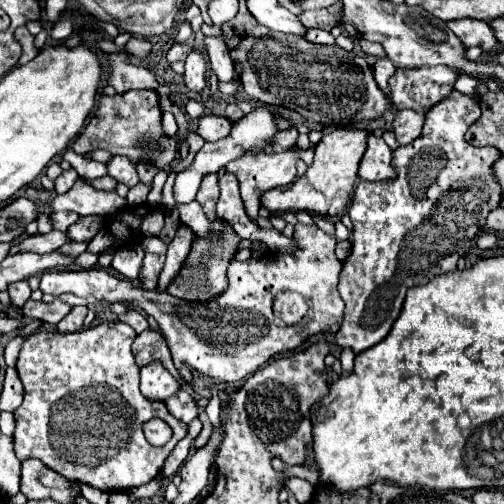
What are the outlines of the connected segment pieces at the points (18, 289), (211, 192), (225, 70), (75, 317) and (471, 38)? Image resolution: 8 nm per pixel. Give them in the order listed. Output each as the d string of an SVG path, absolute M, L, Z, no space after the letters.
M20 280L20 282L16 282L16 284L10 284L10 286L8 286L8 294L10 294L12 304L14 304L14 306L18 306L18 308L22 308L22 306L24 306L24 302L30 298L32 290L30 290L30 286L28 286L28 282L26 282L26 280Z
M208 174L204 176L202 180L202 186L196 195L196 200L200 202L200 206L204 208L204 214L208 220L216 222L224 222L224 218L220 218L216 214L216 202L218 202L218 196L220 196L220 188L218 188L218 174Z
M206 36L204 38L204 50L208 54L210 60L210 68L214 70L214 74L218 76L218 80L222 82L230 82L234 78L234 66L232 60L228 56L226 44L220 38L214 36Z
M76 306L56 328L60 334L68 334L68 332L80 332L82 330L82 322L86 318L88 308L86 306Z
M450 20L448 28L460 38L460 42L464 46L480 46L484 52L496 52L498 42L492 36L492 28L488 26L488 22L482 20Z

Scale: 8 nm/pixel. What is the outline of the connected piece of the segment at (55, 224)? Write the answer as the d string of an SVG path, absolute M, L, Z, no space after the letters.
M50 212L50 224L56 230L68 230L70 224L78 220L76 212Z

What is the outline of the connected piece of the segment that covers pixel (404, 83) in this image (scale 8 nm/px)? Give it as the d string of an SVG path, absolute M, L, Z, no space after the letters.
M423 66L396 69L390 78L392 104L398 110L418 110L428 112L434 104L444 100L460 76L456 68L447 66Z

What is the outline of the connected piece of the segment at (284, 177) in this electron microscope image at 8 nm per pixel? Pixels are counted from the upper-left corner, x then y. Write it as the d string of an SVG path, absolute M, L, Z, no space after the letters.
M298 146L284 150L284 152L272 152L272 150L250 150L246 154L242 154L238 160L232 160L226 164L226 170L236 174L238 182L240 182L240 196L244 200L246 212L250 218L258 216L258 208L260 208L260 196L266 190L290 184L296 178L296 162L298 162Z

